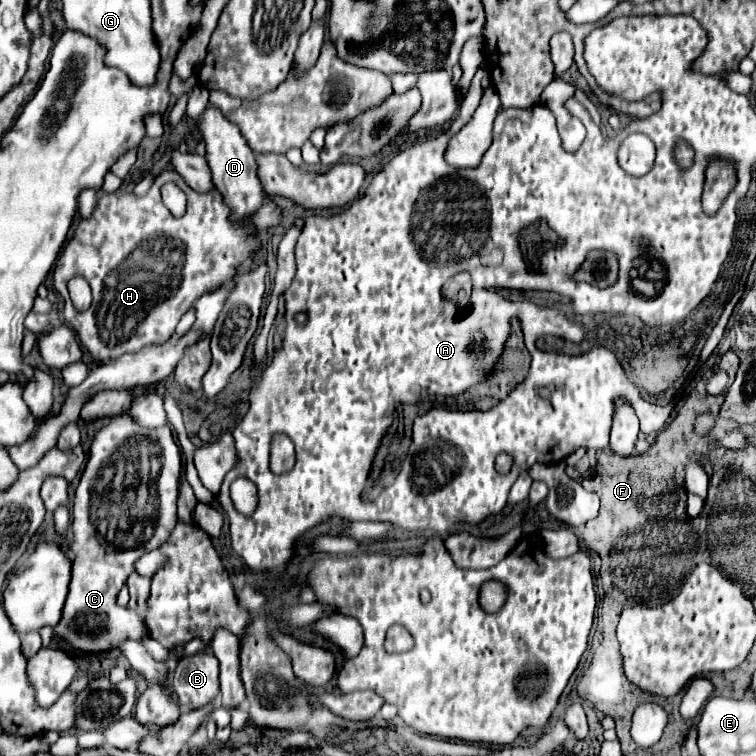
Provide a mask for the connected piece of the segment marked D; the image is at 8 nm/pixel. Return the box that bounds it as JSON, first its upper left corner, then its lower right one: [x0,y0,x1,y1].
[197,104,265,234]

